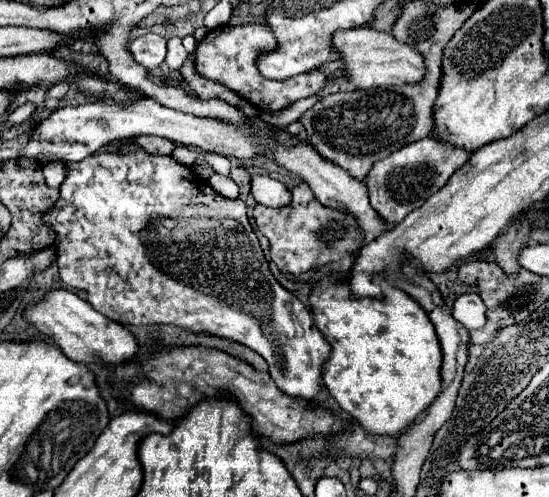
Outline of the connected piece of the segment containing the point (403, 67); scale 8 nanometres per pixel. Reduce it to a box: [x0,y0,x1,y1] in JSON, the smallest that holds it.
[334,28,424,88]

